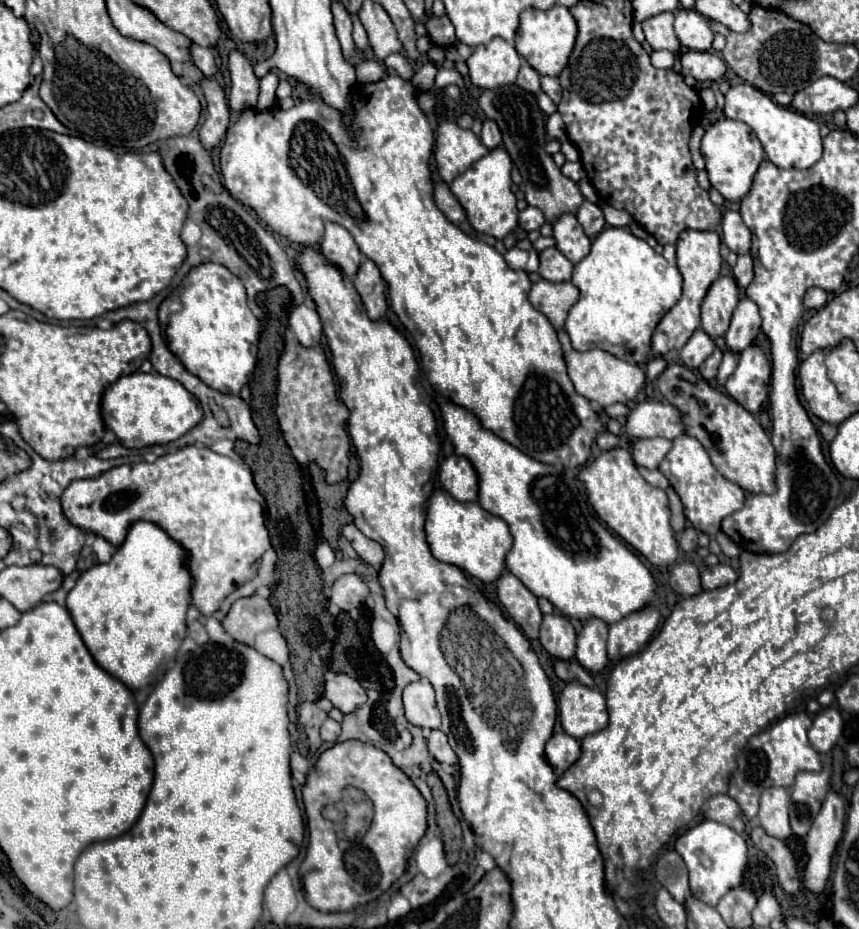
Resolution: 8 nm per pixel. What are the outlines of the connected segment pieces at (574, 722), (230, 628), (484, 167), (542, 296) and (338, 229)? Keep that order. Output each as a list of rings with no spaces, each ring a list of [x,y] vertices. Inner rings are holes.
[[[578,682],[566,684],[566,688],[562,690],[560,700],[558,700],[558,712],[560,712],[560,724],[562,724],[564,732],[576,740],[580,740],[588,734],[600,732],[608,724],[608,712],[606,712],[604,696],[596,688],[586,688]]]
[[[258,588],[252,596],[240,598],[232,604],[230,612],[222,620],[222,626],[236,642],[252,646],[256,634],[278,628],[276,614],[268,602],[268,594],[268,588]]]
[[[494,148],[450,184],[452,194],[466,210],[470,226],[480,234],[488,234],[498,240],[506,238],[518,226],[516,196],[510,190],[512,188],[510,170],[512,170],[512,160],[508,152],[504,148]]]
[[[540,280],[532,284],[528,298],[530,304],[540,310],[556,330],[562,330],[568,310],[578,300],[578,288],[572,282],[554,284],[548,280]]]
[[[332,222],[326,224],[324,240],[322,240],[320,248],[322,248],[324,258],[330,264],[336,264],[346,276],[354,276],[364,260],[354,238],[340,224],[332,224]]]

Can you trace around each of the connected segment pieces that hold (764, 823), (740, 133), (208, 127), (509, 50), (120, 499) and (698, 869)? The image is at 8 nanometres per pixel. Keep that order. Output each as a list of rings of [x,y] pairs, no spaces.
[[[766,788],[760,796],[760,826],[766,830],[768,836],[778,840],[786,840],[792,836],[790,822],[788,822],[788,806],[790,806],[790,792],[786,788]]]
[[[720,118],[716,124],[712,124],[704,138],[702,138],[702,156],[706,160],[706,172],[710,178],[712,188],[716,188],[726,202],[740,202],[742,198],[748,196],[754,176],[764,160],[764,148],[752,128],[740,120],[730,120],[730,118]]]
[[[214,78],[202,80],[202,90],[208,102],[208,114],[200,128],[200,142],[210,152],[218,146],[218,142],[224,138],[228,124],[230,124],[230,108],[226,104],[224,90]]]
[[[494,38],[488,44],[474,48],[468,58],[470,80],[478,88],[500,88],[502,84],[514,84],[522,58],[512,42]]]
[[[220,438],[214,441],[212,446],[189,444],[182,448],[174,448],[170,442],[160,445],[165,446],[164,455],[158,457],[151,452],[151,464],[148,462],[138,462],[130,466],[124,464],[110,468],[108,472],[96,478],[74,480],[62,494],[64,516],[68,518],[70,524],[82,528],[84,532],[94,532],[104,540],[110,540],[110,544],[114,544],[116,548],[124,544],[128,530],[134,522],[144,520],[160,526],[174,542],[178,542],[188,552],[186,566],[190,568],[192,576],[192,588],[190,588],[192,604],[204,616],[212,616],[212,612],[220,608],[220,604],[230,592],[234,592],[238,586],[242,586],[254,576],[254,562],[272,548],[268,530],[264,526],[262,496],[254,486],[250,466],[234,452],[235,441]]]
[[[704,820],[696,824],[694,828],[686,830],[684,834],[680,834],[676,840],[676,848],[680,850],[680,856],[684,858],[688,874],[690,874],[690,890],[698,900],[710,906],[716,906],[718,900],[730,888],[742,882],[742,872],[748,862],[746,858],[748,846],[744,838],[738,832],[734,832],[732,828],[712,822],[712,820]]]

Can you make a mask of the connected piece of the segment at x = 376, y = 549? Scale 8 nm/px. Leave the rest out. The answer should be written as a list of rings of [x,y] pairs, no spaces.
[[[346,524],[342,528],[342,536],[352,544],[352,548],[358,552],[358,556],[370,564],[370,566],[380,566],[384,560],[382,546],[370,538],[366,538],[354,524]]]

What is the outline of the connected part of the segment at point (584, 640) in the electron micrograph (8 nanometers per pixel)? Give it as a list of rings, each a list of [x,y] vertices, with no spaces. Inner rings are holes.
[[[598,618],[584,622],[582,632],[578,634],[576,660],[590,674],[600,674],[608,664],[608,658],[606,658],[606,636],[608,636],[608,626]]]

